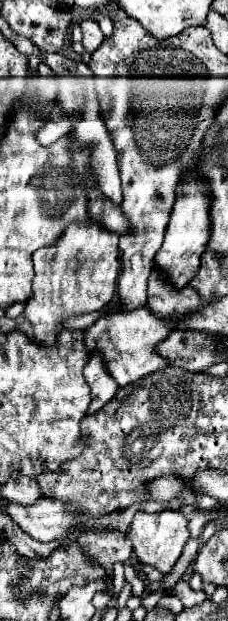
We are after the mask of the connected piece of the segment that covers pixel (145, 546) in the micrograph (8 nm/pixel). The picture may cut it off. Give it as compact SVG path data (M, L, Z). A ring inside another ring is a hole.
M137 511L135 519L127 531L127 539L133 543L133 551L139 559L139 563L159 569L161 573L169 573L183 553L185 543L189 541L189 529L187 519L181 511L163 511L163 513L145 513Z

